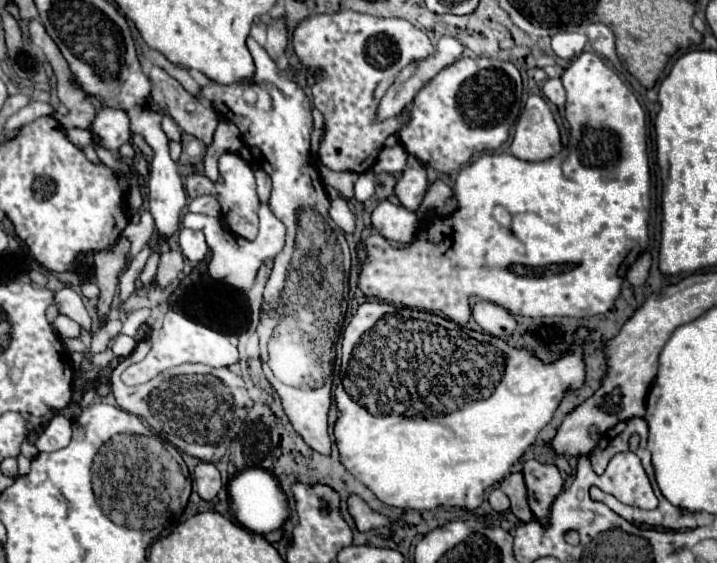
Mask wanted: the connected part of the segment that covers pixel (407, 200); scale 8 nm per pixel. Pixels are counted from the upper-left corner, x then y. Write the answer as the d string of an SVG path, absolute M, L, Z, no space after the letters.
M408 154L408 166L402 172L402 178L394 186L396 198L400 200L400 204L404 208L408 208L410 212L416 212L418 210L418 200L424 198L426 190L428 190L426 168L422 166L422 162L418 162L418 158Z

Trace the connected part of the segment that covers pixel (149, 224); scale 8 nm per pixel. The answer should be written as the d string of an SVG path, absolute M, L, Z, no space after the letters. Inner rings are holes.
M142 210L142 220L140 224L128 224L124 228L124 236L130 240L130 258L134 258L140 250L144 250L150 244L150 238L156 234L154 228L154 218Z

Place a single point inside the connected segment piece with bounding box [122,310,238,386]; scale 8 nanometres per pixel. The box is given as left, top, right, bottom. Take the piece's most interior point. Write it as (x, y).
(180, 340)

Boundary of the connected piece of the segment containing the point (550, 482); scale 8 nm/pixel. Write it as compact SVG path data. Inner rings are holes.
M538 460L524 462L524 478L528 486L529 507L542 526L548 526L550 502L563 490L564 481L556 464L540 464Z

